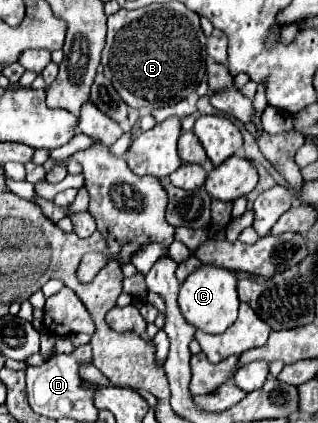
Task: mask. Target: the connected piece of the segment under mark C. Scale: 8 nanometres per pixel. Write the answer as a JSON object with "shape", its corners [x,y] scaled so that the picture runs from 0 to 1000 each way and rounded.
{"shape":[[[632,626],[613,636],[563,683],[563,726],[575,749],[645,787],[701,787],[745,754],[745,655],[682,626]]]}

